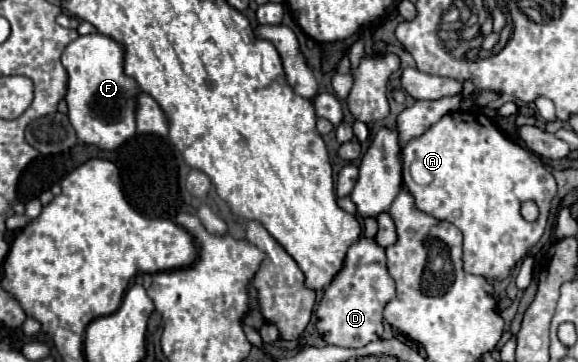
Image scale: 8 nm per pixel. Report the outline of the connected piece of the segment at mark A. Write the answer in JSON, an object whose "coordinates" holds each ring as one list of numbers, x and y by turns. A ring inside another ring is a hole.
{"coordinates":[[453,111,441,117,427,133,407,143,403,149,403,181,415,197,417,209,437,219,449,221,463,231,463,263,465,271,487,279,505,279,511,269,527,255,541,239,549,215,551,199,557,193,553,175,543,167,541,159,501,135,501,131,479,111],[533,201,539,207,539,217,527,221,521,215,521,205]]}

